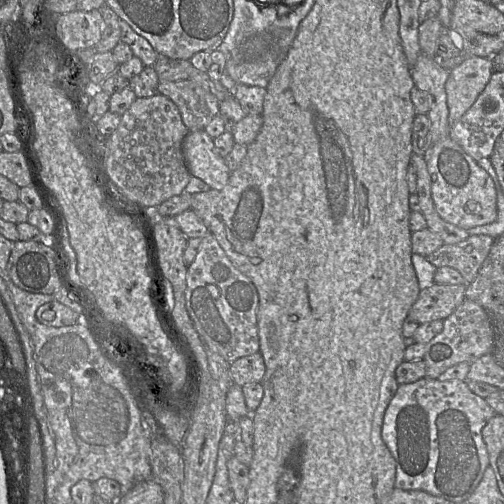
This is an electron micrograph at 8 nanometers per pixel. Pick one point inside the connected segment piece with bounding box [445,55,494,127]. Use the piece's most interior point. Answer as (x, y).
(465, 82)

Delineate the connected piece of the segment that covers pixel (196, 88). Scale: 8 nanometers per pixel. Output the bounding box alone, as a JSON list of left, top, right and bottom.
[158,79,220,131]

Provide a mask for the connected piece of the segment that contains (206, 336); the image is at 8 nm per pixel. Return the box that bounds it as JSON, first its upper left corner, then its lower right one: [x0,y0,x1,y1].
[186,231,259,364]

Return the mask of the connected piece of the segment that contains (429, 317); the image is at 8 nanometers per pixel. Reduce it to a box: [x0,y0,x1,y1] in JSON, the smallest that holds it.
[408,283,466,325]

